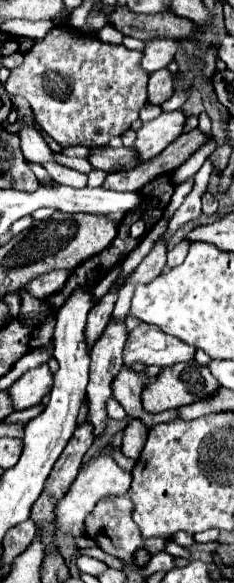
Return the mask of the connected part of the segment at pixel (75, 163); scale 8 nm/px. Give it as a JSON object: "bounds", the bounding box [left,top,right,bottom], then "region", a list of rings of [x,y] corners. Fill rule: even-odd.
{"bounds":[54,153,93,174],"region":[[[61,153],[54,156],[55,162],[65,167],[77,170],[79,172],[89,174],[93,169],[93,166],[88,162],[86,158],[71,158]]]}

